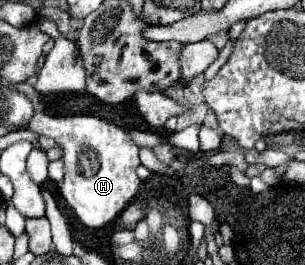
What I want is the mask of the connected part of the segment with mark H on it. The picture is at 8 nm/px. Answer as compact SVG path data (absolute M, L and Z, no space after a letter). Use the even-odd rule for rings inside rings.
M34 113L22 129L30 129L40 137L50 137L64 149L64 181L60 191L68 207L74 209L86 227L96 229L108 225L140 189L140 179L136 175L140 167L138 145L130 139L126 129L92 115L54 117L48 113Z

